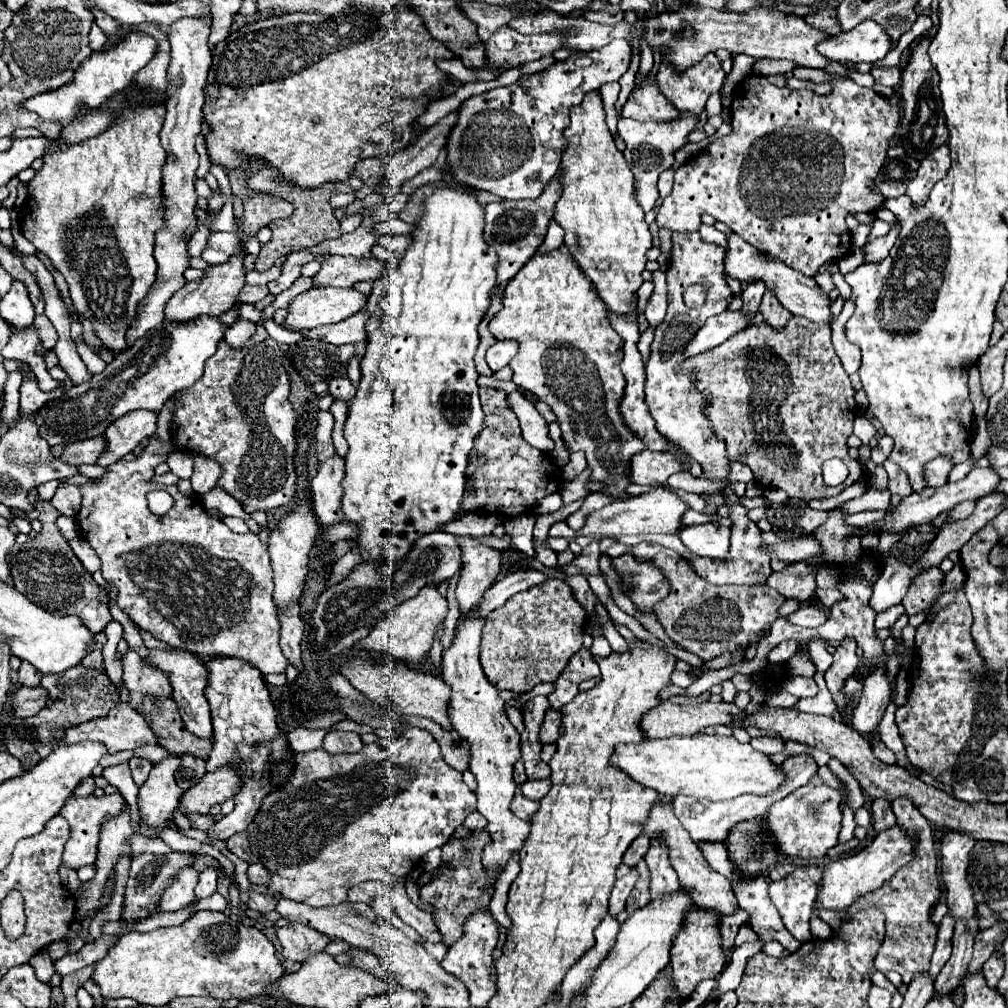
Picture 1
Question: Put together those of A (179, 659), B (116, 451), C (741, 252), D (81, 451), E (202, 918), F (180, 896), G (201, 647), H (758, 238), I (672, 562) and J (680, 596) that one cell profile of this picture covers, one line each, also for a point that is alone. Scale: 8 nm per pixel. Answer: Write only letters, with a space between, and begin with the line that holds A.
A
B
C
D
E
F
G
H
I J

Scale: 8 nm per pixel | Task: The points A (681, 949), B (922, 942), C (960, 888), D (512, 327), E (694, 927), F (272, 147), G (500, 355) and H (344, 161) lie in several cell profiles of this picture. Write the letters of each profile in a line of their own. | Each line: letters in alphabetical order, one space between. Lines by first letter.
A E
B
C
D
F H
G

